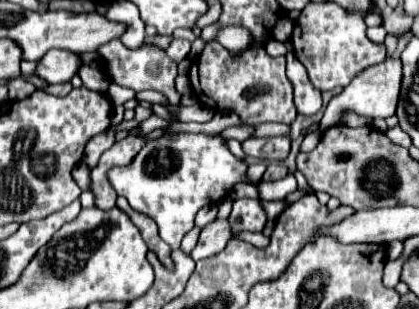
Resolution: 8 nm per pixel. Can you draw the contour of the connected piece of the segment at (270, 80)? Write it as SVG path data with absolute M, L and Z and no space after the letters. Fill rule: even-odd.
M209 41L203 53L189 67L189 83L201 103L211 109L233 111L245 125L259 125L267 121L291 125L297 117L297 109L293 105L293 85L285 75L285 57L271 57L263 47L231 55L219 43Z

